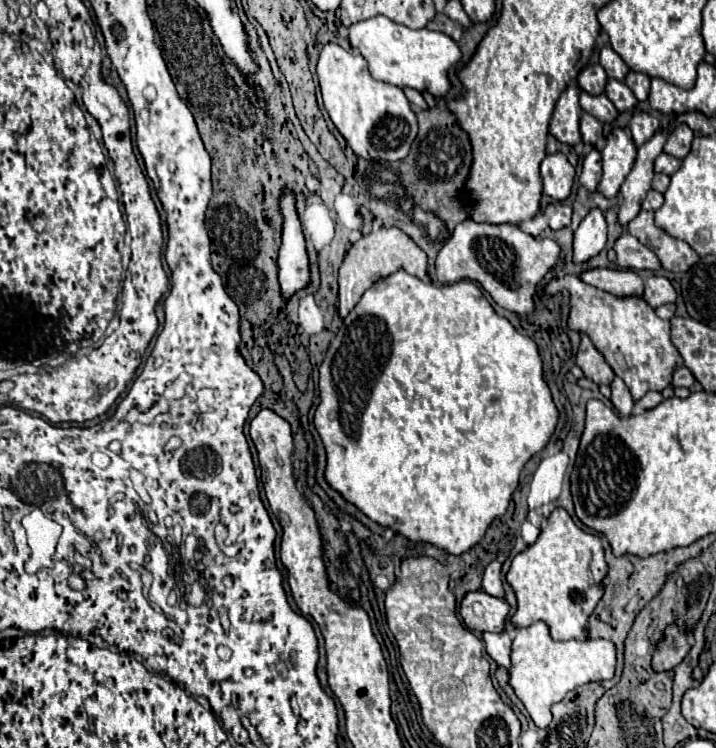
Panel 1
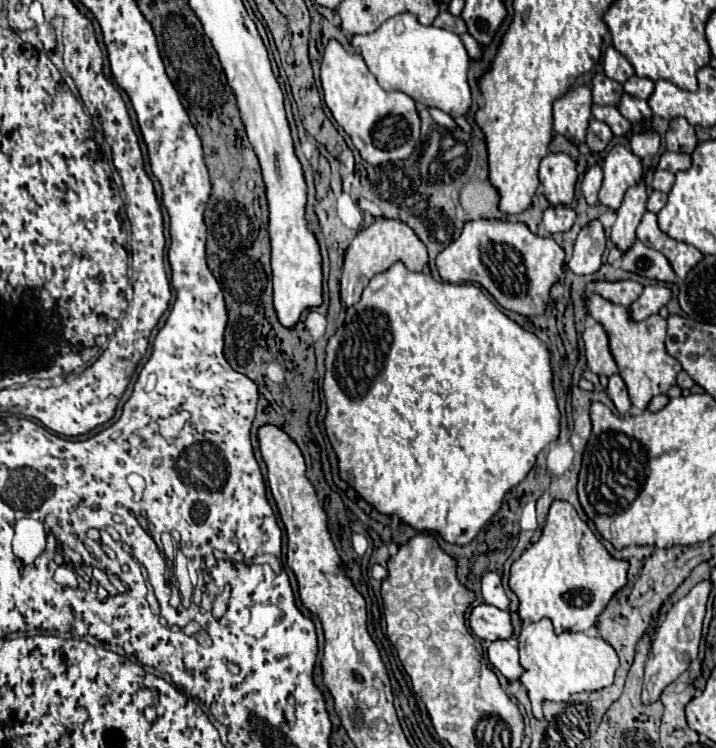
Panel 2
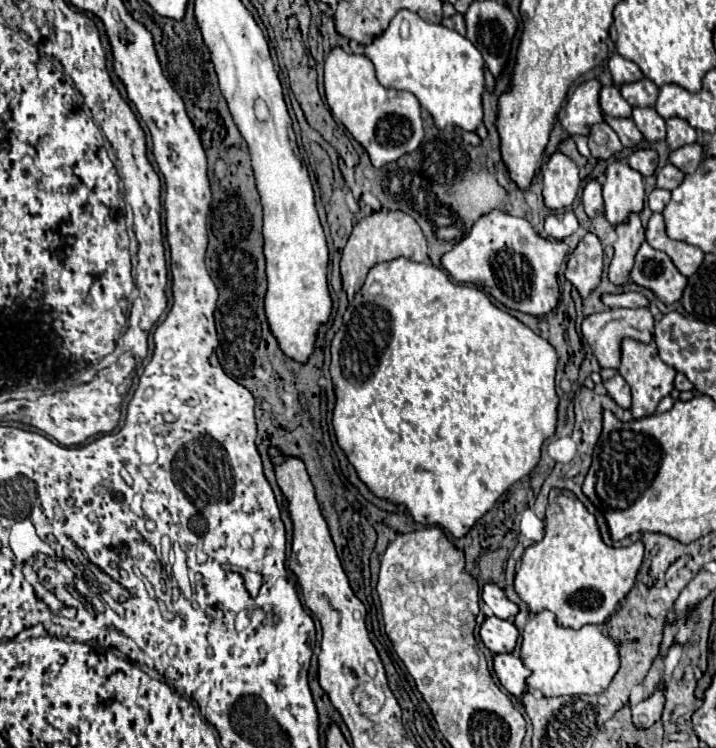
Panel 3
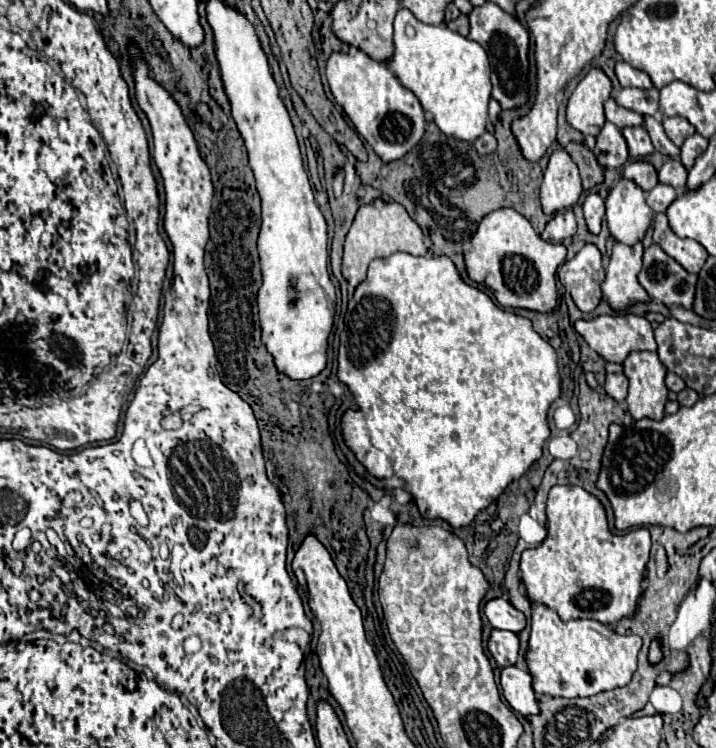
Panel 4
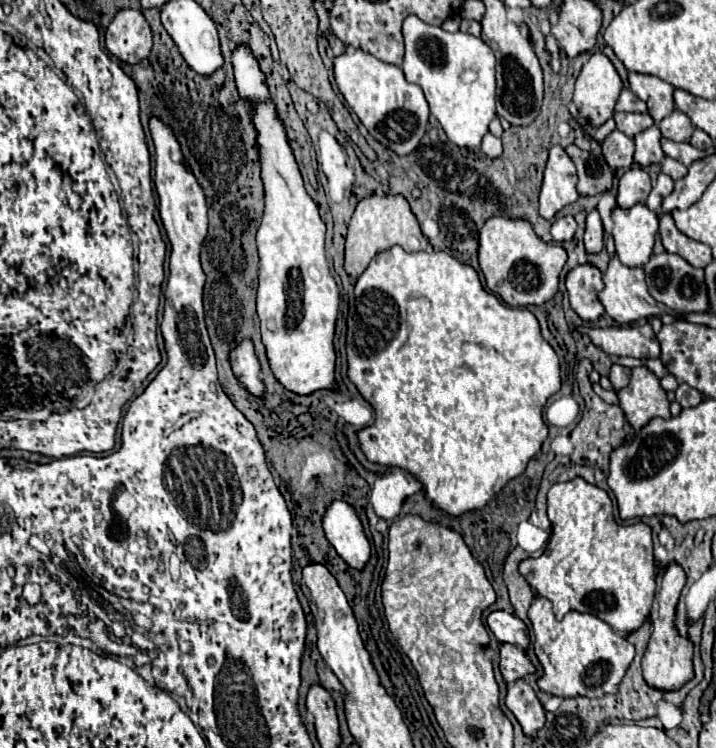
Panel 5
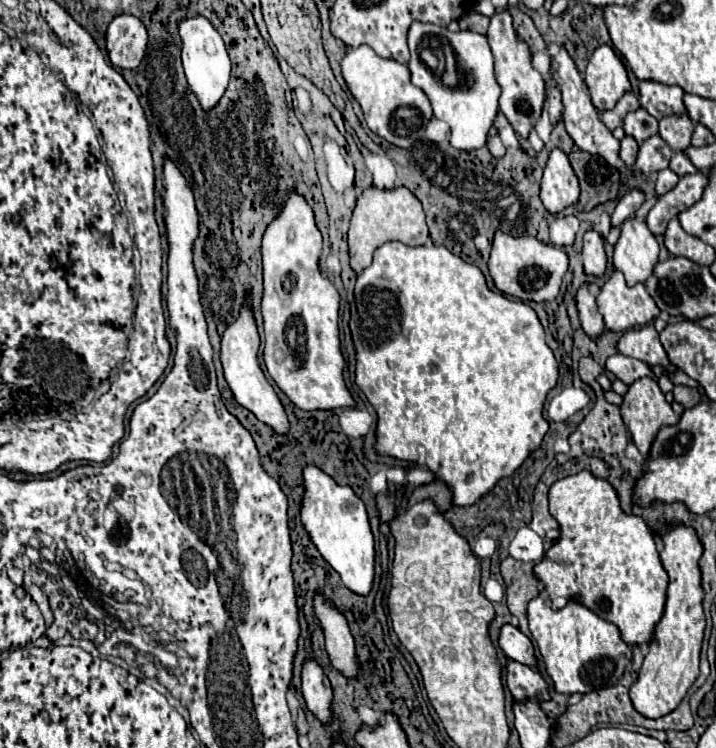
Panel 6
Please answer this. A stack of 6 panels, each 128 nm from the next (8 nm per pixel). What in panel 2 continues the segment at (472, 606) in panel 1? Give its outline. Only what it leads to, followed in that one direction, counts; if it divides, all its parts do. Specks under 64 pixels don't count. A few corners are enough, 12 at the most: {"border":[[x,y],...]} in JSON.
{"border":[[474,606],[470,628],[486,642],[512,636],[510,614]]}

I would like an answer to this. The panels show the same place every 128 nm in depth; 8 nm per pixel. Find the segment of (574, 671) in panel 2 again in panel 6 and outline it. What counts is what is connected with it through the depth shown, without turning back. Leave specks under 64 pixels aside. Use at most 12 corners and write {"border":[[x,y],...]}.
{"border":[[578,600],[528,622],[560,694],[614,686],[632,660],[618,626]]}

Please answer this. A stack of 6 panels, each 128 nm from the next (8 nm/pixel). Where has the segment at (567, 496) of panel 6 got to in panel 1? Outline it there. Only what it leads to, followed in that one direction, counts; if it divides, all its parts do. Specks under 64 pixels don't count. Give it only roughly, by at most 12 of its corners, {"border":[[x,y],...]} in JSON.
{"border":[[556,508],[506,574],[514,626],[580,640],[604,594],[602,540]]}

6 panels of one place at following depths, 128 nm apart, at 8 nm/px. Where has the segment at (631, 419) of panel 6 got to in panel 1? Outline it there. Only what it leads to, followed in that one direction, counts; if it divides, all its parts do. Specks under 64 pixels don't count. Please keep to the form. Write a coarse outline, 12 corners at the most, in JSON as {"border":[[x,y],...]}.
{"border":[[578,276],[570,328],[584,332],[638,402],[670,386],[682,356],[670,322],[638,296]]}

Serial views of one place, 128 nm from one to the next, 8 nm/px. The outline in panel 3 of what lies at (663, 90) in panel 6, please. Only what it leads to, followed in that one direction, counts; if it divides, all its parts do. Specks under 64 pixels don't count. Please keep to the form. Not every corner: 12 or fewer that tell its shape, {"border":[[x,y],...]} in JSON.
{"border":[[620,54],[610,58],[616,86],[644,78],[634,62]]}

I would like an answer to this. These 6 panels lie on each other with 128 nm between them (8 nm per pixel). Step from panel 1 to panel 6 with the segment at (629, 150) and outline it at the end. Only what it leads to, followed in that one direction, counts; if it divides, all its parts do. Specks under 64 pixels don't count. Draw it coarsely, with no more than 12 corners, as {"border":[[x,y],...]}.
{"border":[[628,218],[612,264],[626,284],[644,284],[658,264],[646,222]]}

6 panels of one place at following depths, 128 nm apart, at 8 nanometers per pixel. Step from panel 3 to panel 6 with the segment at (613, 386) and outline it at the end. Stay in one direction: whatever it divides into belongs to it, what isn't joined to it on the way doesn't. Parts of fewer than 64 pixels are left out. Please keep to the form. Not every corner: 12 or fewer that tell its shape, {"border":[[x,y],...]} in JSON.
{"border":[[614,354],[606,368],[622,382],[634,384],[652,368],[636,358]]}

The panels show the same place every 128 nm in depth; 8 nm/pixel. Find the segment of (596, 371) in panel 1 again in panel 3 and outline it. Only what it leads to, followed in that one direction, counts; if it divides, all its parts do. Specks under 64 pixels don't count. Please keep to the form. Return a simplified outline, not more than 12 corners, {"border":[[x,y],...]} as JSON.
{"border":[[610,308],[582,320],[602,368],[620,366],[624,338],[648,344],[648,308]]}

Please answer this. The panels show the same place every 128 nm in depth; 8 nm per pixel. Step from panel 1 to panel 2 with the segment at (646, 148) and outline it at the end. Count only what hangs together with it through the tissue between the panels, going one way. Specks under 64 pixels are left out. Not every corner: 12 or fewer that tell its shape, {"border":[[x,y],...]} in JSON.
{"border":[[644,182],[630,188],[612,226],[612,242],[626,252],[646,212]]}

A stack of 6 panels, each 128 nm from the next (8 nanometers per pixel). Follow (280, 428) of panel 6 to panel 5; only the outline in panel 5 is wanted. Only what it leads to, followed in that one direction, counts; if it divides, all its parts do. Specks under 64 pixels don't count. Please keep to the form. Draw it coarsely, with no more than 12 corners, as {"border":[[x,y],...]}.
{"border":[[252,340],[230,350],[232,372],[254,398],[264,382]]}

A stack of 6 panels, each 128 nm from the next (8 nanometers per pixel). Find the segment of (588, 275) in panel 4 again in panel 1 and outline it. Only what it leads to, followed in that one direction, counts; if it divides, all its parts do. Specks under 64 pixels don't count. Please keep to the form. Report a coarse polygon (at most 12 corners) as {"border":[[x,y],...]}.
{"border":[[594,208],[574,232],[574,264],[606,246],[606,220]]}

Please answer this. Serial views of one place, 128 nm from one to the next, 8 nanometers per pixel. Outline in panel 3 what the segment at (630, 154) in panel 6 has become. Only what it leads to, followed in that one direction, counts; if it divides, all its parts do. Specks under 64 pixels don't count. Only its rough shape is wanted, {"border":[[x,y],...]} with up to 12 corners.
{"border":[[606,122],[588,136],[592,158],[608,160],[622,142]]}

